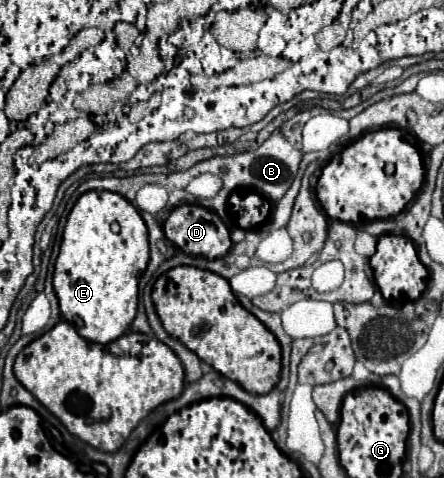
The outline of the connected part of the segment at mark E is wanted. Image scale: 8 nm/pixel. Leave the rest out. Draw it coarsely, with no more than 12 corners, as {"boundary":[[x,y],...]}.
{"boundary":[[112,191],[72,207],[54,291],[92,343],[136,317],[148,231]]}

